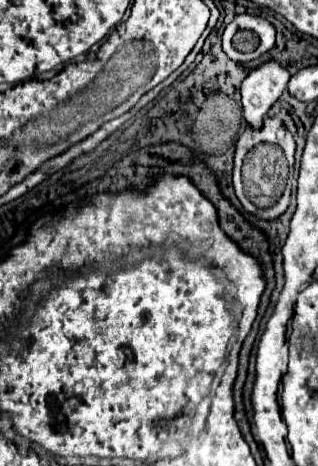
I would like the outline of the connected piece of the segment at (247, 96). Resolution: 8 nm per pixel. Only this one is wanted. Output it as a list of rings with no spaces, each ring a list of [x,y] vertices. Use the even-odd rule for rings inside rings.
[[[273,60],[263,62],[247,74],[247,78],[241,82],[241,102],[245,120],[251,126],[261,128],[261,122],[267,116],[269,108],[287,88],[289,78],[291,74]]]

